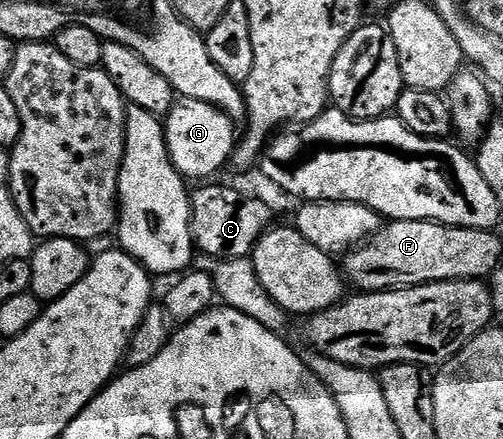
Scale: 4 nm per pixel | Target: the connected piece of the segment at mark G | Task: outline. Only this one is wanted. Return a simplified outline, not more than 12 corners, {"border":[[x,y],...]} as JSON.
{"border":[[176,99],[162,121],[184,181],[232,159],[236,123],[209,102]]}

